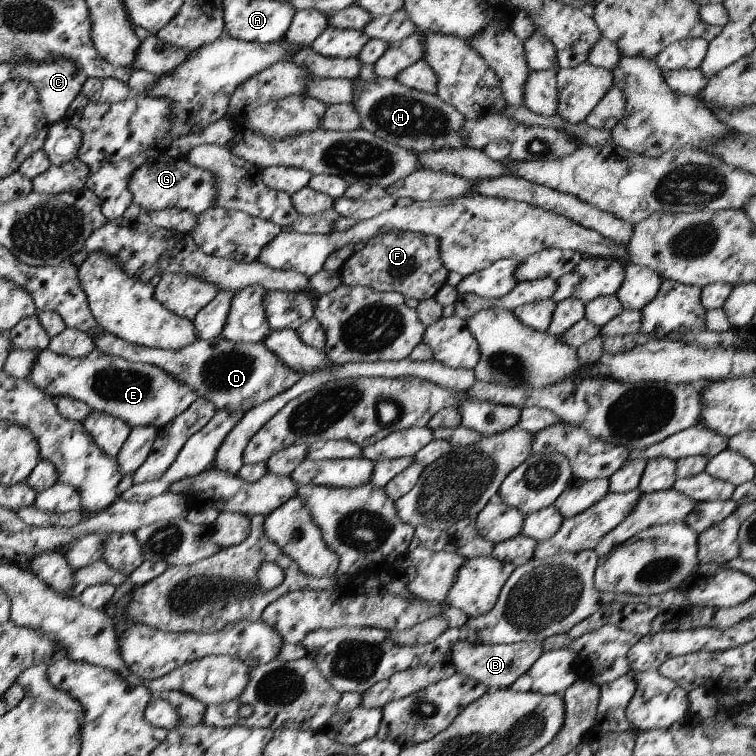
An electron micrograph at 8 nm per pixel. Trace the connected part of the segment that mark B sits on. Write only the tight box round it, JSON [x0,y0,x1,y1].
[449,639,543,689]

